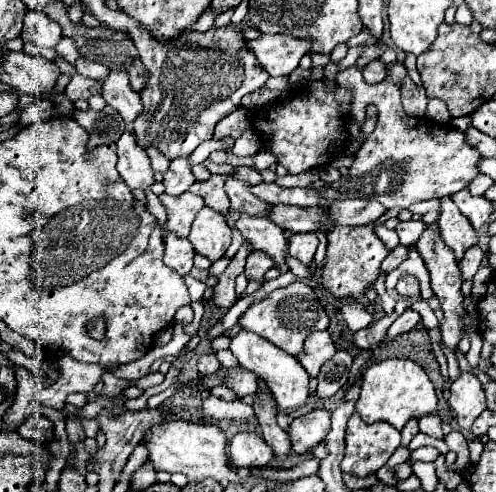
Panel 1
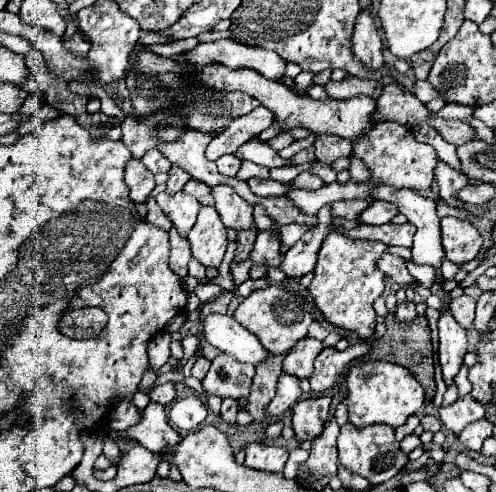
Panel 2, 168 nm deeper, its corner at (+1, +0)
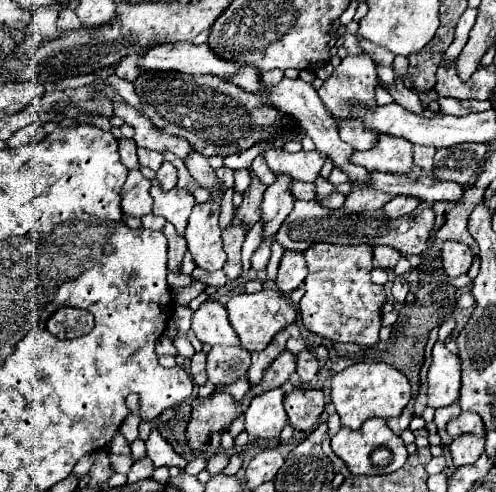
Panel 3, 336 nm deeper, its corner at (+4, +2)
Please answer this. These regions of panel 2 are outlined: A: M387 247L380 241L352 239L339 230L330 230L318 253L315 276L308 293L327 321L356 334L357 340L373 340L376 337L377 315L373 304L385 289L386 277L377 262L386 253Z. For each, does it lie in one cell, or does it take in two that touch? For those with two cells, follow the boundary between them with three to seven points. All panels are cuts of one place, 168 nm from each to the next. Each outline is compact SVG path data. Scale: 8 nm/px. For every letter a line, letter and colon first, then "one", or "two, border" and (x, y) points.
A: one

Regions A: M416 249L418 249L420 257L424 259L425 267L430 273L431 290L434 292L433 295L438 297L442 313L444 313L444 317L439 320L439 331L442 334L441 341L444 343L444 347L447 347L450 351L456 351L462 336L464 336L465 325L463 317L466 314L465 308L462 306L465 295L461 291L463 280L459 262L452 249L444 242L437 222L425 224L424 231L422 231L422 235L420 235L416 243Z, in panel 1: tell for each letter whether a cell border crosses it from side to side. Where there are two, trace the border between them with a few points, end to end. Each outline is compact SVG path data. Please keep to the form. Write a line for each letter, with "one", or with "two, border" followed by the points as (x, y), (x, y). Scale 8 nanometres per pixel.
A: one

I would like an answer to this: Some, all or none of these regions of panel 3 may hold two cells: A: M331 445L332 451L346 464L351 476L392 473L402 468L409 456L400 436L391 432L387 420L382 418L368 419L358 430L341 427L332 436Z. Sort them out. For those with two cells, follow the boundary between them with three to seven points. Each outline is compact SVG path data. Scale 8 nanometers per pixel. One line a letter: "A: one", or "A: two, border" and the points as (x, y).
A: one

